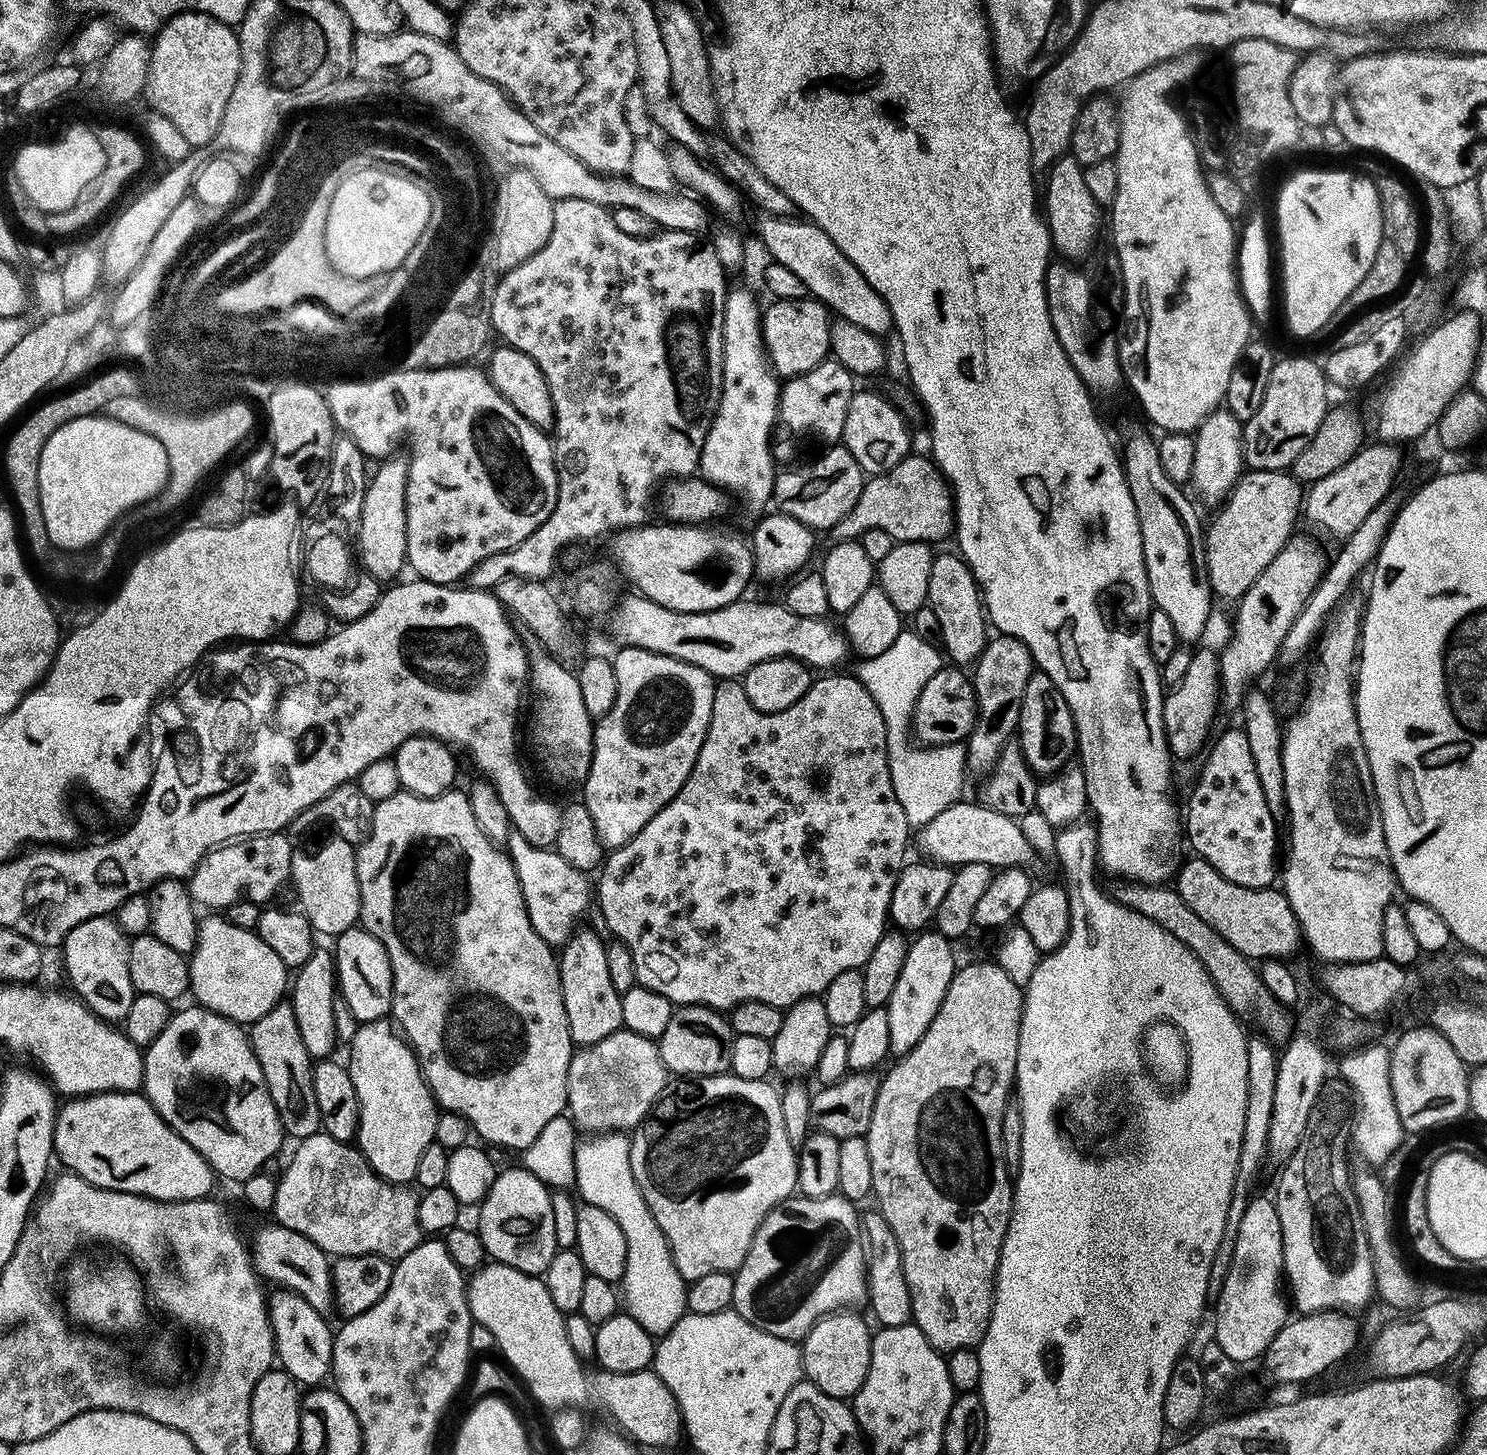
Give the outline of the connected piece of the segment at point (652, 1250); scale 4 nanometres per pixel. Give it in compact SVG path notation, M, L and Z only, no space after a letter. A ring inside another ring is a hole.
M615 1131L592 1134L584 1139L576 1146L575 1187L580 1188L579 1199L583 1203L606 1210L606 1214L610 1214L610 1218L614 1218L614 1222L622 1226L622 1234L626 1234L626 1270L622 1281L623 1311L632 1316L634 1322L638 1322L638 1326L642 1326L647 1332L669 1332L686 1314L688 1289L682 1274L678 1274L678 1266L674 1266L670 1246L658 1222L654 1222L654 1214L650 1214L638 1190L638 1182L634 1182L634 1174L630 1170L629 1137Z

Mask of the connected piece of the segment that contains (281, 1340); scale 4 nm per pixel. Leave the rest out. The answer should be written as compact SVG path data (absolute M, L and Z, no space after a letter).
M283 1288L277 1289L273 1295L271 1293L267 1301L272 1339L276 1348L275 1357L279 1367L302 1386L321 1385L331 1373L335 1340L333 1329L330 1330L323 1313L312 1308L298 1294Z

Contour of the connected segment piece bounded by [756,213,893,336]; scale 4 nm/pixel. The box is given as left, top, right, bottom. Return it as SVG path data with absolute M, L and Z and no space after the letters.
M759 213L756 220L756 232L766 248L769 256L775 263L786 266L788 270L798 275L798 278L805 283L811 297L819 300L820 303L831 311L835 310L841 319L852 322L866 331L879 336L886 335L892 327L892 315L885 300L868 282L860 270L839 250L833 239L816 224L809 220L800 218L782 219L780 216L770 216Z

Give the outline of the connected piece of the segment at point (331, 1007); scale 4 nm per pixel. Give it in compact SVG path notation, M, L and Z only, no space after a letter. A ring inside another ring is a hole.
M320 946L313 947L310 958L295 969L290 984L290 1007L298 1022L298 1034L302 1034L302 1042L313 1058L331 1057L336 1048L336 1004L338 1008L335 955L329 949L327 952Z

